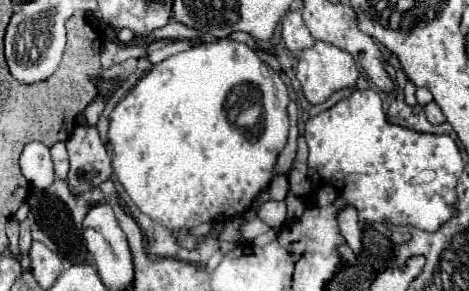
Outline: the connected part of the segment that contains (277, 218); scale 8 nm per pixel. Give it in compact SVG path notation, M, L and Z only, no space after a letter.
M269 199L269 201L259 209L261 221L265 221L265 223L271 225L271 227L281 227L283 221L285 221L285 213L287 213L285 201L277 203L277 201L273 201L273 199Z

